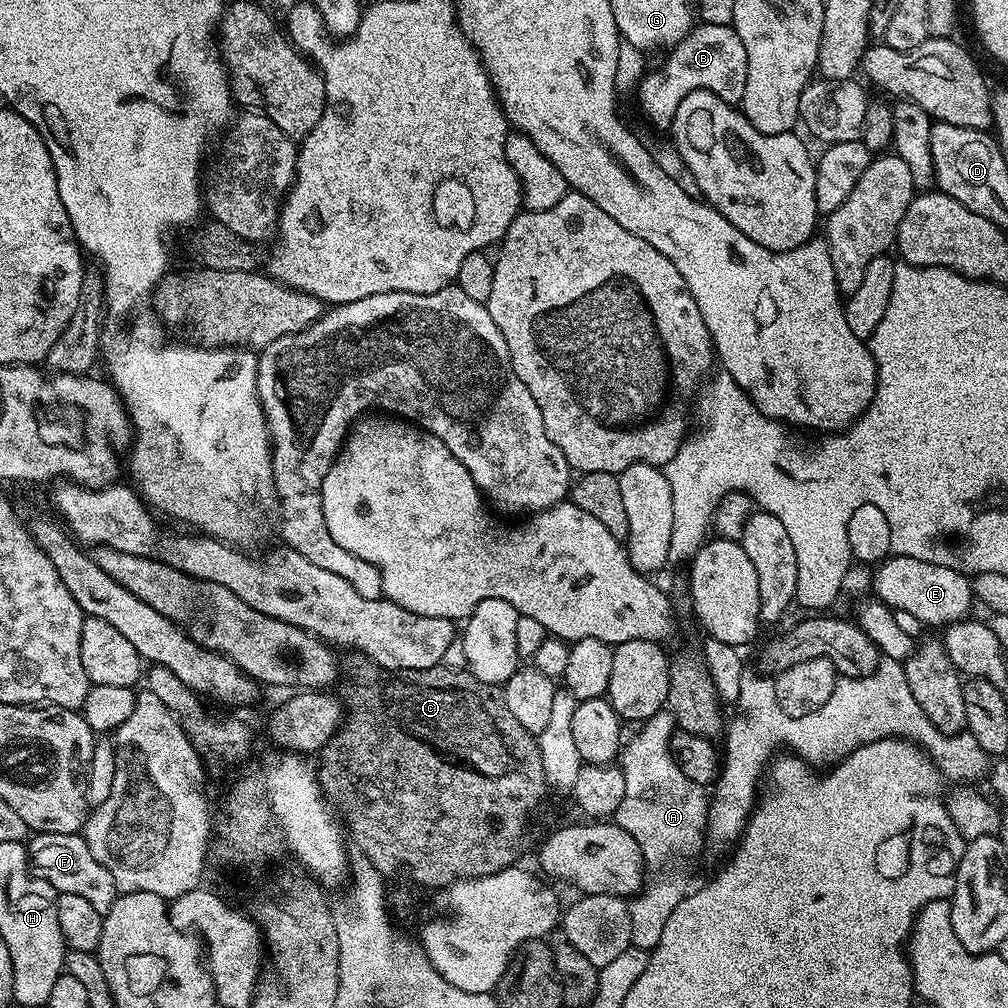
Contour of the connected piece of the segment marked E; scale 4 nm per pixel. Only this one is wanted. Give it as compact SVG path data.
M892 554L875 569L870 588L881 604L893 610L906 610L914 614L922 626L957 624L971 613L968 611L974 605L974 597L971 579L959 567L952 567L931 560Z

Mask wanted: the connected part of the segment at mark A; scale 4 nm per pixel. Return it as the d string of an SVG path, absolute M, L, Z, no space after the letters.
M666 708L656 712L648 720L641 723L641 728L621 749L619 767L622 768L625 779L625 793L621 805L618 806L614 822L626 830L639 846L647 867L658 872L654 880L649 879L647 884L635 896L629 899L628 913L630 914L631 945L639 951L649 952L656 948L661 938L662 928L673 914L674 909L682 898L688 896L690 888L685 880L676 875L669 874L668 870L682 858L696 857L703 851L704 832L708 827L709 795L703 785L687 778L682 773L671 753L671 739L676 733L676 720Z

